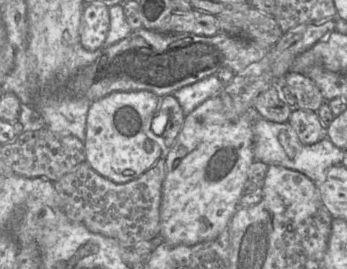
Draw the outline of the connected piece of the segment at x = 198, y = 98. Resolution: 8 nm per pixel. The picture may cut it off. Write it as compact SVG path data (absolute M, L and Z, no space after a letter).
M213 74L193 84L182 87L172 94L179 102L186 116L207 99L218 96L223 86L224 84Z

